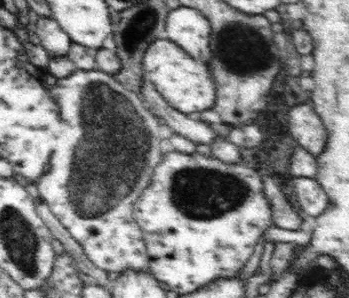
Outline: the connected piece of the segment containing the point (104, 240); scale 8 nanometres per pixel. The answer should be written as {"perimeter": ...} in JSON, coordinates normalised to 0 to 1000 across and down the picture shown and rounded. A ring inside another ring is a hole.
{"perimeter":[[[218,232],[195,258],[163,265],[160,282],[140,295],[143,322],[166,349],[175,413],[195,426],[195,440],[166,466],[140,574],[103,614],[115,674],[143,698],[172,752],[238,829],[249,869],[281,903],[327,916],[381,903],[424,916],[418,819],[404,768],[378,728],[378,695],[407,638],[421,631],[438,567],[464,537],[464,409],[413,352],[393,312],[361,302],[327,252],[284,232]]]}

